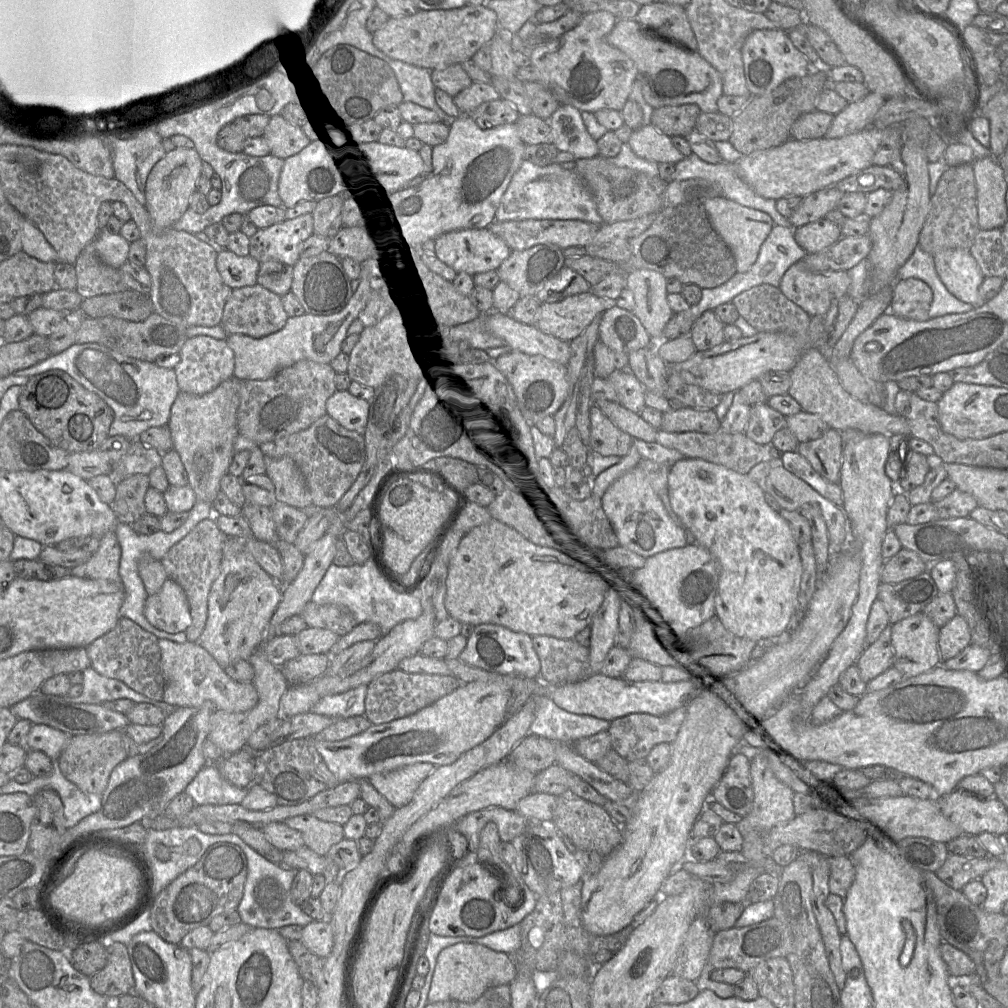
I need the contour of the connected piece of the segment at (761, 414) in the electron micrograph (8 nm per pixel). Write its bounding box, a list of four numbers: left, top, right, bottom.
[745,404,786,445]

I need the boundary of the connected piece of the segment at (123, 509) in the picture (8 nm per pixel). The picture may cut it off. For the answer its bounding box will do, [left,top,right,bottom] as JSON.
[112,474,149,524]

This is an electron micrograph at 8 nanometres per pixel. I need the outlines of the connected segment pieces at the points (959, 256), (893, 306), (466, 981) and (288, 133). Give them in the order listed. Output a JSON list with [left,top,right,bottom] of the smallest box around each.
[[933,249,986,307],[889,278,933,321],[428,943,517,1003],[262,115,310,160]]

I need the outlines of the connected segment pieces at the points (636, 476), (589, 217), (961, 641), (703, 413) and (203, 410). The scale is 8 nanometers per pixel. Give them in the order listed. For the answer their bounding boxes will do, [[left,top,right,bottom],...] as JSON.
[[601,466,688,558],[495,159,604,226],[938,614,971,661],[661,407,721,434],[168,376,239,504]]

